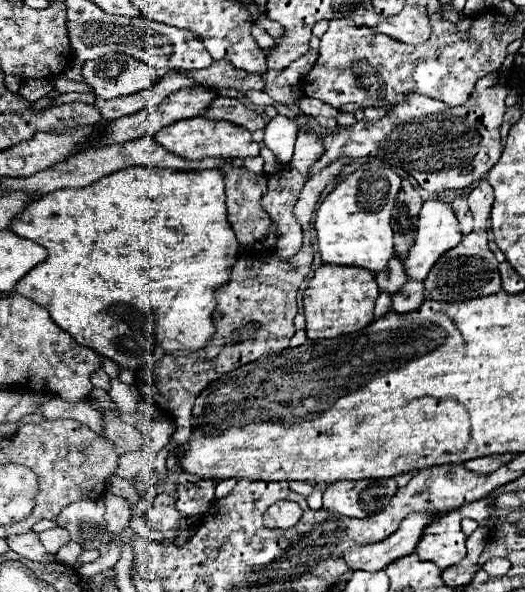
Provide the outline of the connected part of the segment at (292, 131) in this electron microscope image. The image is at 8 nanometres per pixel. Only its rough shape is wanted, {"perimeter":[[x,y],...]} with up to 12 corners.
{"perimeter":[[276,115],[266,125],[264,145],[288,163],[296,123]]}

